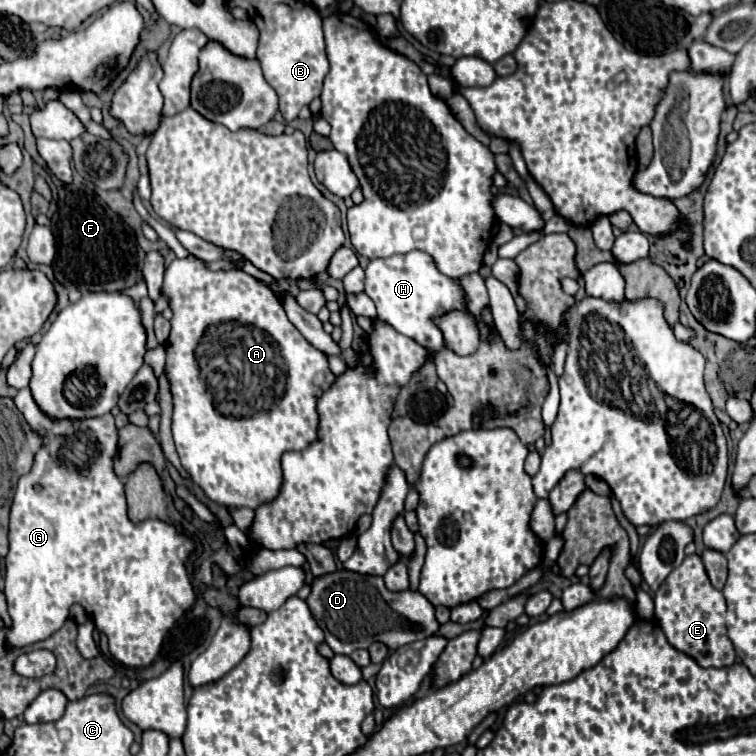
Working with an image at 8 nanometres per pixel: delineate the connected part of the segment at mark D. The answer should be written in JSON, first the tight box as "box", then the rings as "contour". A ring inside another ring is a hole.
{"box":[306,568,440,656],"contour":[[[338,568],[334,574],[316,578],[312,582],[312,594],[306,598],[306,602],[312,608],[318,626],[326,634],[326,644],[334,650],[334,654],[344,654],[344,656],[350,656],[358,648],[368,648],[372,642],[382,642],[390,650],[398,650],[400,646],[434,636],[440,628],[440,622],[436,620],[434,604],[418,590],[408,588],[404,592],[390,592],[384,586],[384,580],[380,576],[364,576],[364,574],[348,572],[344,568]]]}

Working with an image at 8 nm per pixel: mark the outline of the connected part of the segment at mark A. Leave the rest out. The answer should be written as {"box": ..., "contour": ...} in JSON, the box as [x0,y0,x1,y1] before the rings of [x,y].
{"box":[162,258,336,510],"contour":[[[176,258],[164,272],[164,286],[162,294],[170,296],[170,308],[174,310],[172,318],[172,332],[168,338],[168,348],[166,348],[166,370],[170,378],[170,390],[174,396],[174,412],[172,412],[172,434],[176,442],[176,450],[180,456],[182,468],[188,472],[190,480],[204,490],[204,494],[226,508],[252,508],[256,510],[260,504],[274,502],[280,486],[282,486],[282,466],[280,458],[284,452],[292,450],[304,450],[312,442],[318,440],[318,410],[316,404],[320,396],[334,384],[336,376],[328,368],[328,356],[314,348],[298,330],[292,326],[288,316],[284,314],[284,308],[276,300],[274,292],[268,290],[266,286],[258,284],[252,276],[246,272],[210,272],[198,258]]]}

